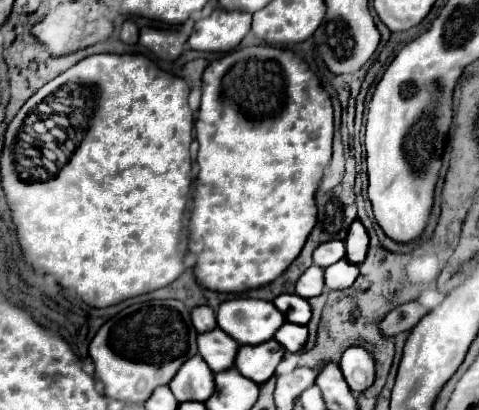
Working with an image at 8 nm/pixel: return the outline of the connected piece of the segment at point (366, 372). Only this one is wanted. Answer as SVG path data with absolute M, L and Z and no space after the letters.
M359 346L347 348L343 352L339 368L341 368L351 392L355 392L355 394L367 390L375 380L373 356L365 348L359 348Z

